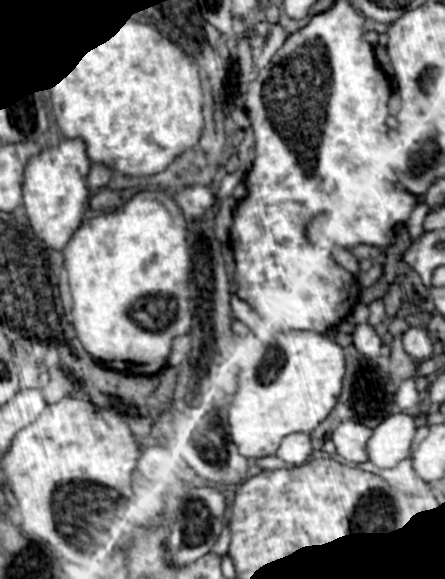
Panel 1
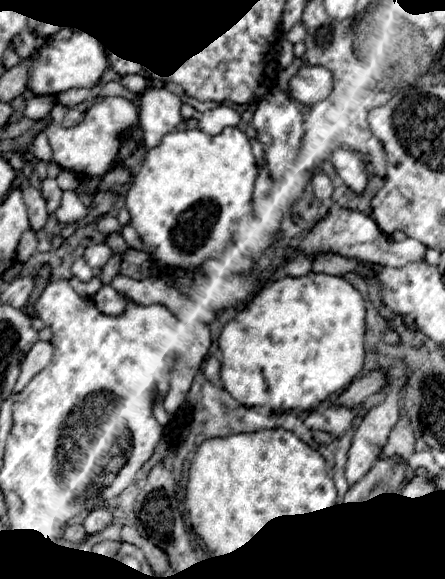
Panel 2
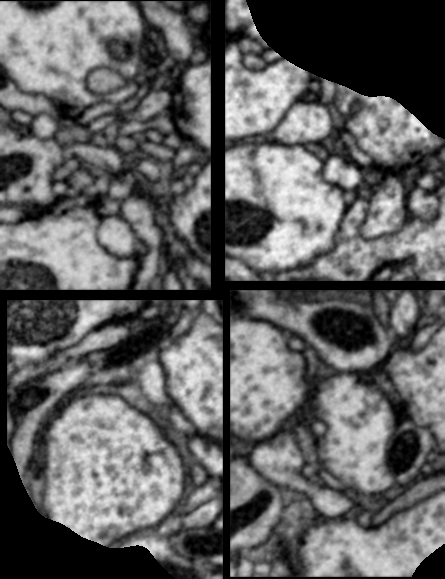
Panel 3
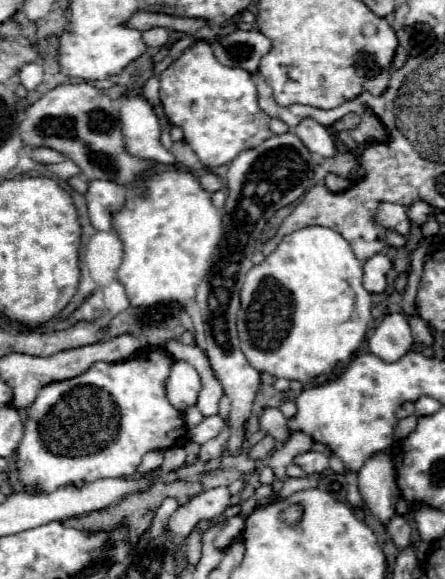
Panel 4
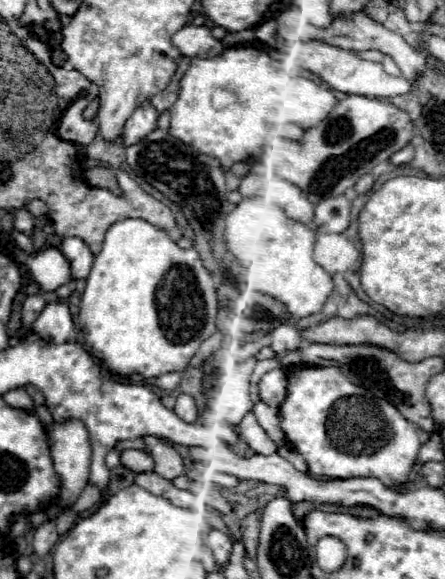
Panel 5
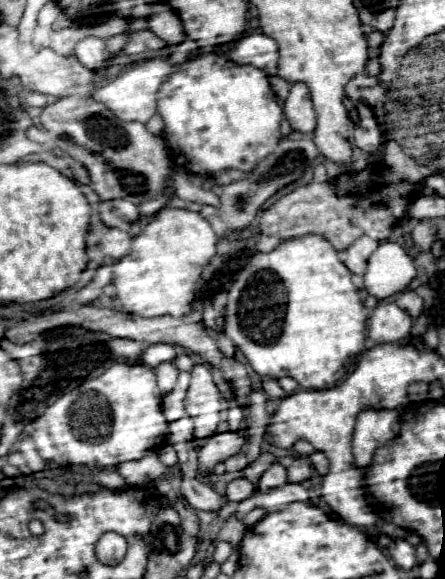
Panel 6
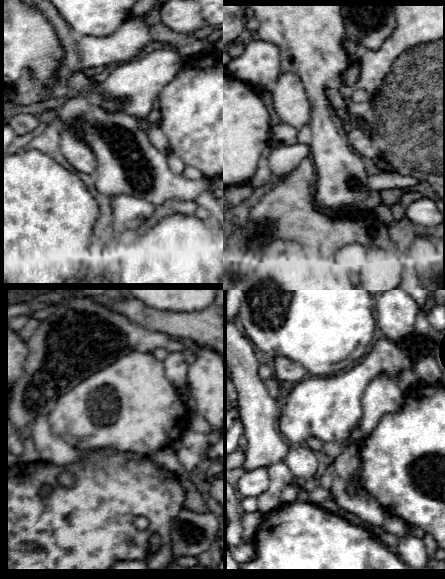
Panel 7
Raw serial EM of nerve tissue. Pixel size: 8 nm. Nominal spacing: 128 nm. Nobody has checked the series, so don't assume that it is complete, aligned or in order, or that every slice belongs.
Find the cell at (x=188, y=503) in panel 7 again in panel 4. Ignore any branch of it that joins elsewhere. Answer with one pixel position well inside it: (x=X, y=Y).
(x=193, y=544)

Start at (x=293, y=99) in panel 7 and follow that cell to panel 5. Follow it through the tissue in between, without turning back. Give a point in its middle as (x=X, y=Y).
(x=143, y=119)

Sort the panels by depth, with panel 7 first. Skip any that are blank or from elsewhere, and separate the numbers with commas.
7, 6, 5, 4, 3, 2, 1

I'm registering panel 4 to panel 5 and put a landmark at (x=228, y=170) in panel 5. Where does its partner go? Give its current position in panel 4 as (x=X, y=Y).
(x=217, y=176)

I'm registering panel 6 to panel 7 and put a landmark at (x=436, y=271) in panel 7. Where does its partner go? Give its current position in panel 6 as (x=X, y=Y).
(x=434, y=268)

